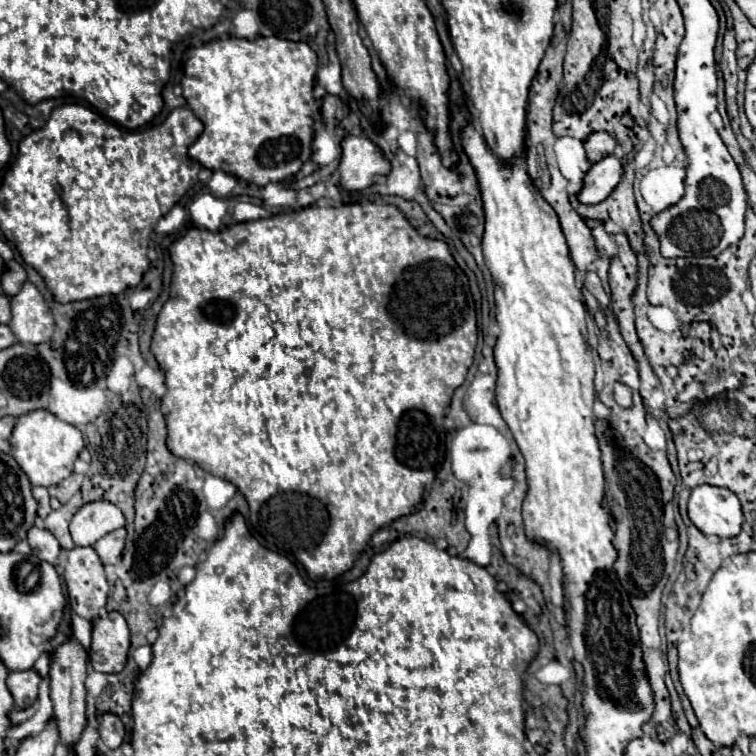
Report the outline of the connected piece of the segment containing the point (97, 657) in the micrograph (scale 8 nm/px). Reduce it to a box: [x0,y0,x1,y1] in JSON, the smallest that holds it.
[89,612,129,672]

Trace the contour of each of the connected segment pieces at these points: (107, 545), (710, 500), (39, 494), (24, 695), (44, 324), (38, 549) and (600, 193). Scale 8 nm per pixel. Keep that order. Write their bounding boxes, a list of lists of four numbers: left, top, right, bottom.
[[93,528,127,566],[689,486,743,538],[33,486,51,518],[7,668,41,708],[9,282,55,344],[29,526,61,564],[577,156,623,204]]

